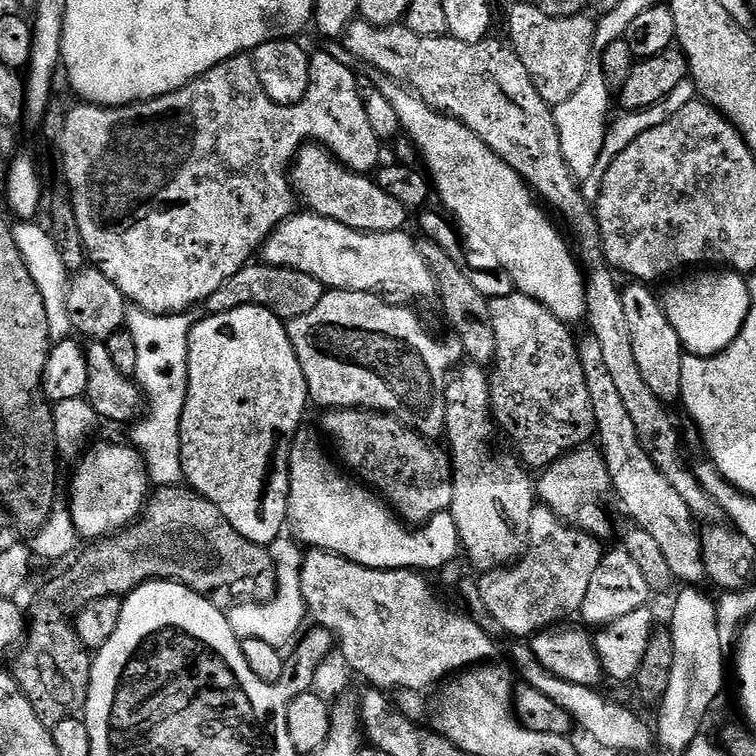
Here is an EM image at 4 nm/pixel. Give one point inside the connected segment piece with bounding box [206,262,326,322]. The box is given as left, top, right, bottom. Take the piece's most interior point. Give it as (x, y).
(279, 290)

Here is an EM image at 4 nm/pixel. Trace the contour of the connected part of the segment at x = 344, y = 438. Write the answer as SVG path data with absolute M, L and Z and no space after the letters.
M337 408L323 413L319 431L326 437L327 443L336 447L335 455L340 455L339 463L348 464L347 471L357 481L363 482L369 489L375 490L386 501L389 508L403 523L409 526L427 524L434 514L447 512L452 507L452 465L443 451L435 448L419 432L405 428L401 420L387 416L385 412L373 412L367 408Z

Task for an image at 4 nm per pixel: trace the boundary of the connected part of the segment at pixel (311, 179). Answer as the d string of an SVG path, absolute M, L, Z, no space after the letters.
M309 142L296 153L290 169L292 191L299 203L304 204L309 213L334 222L342 222L350 230L386 234L398 232L405 227L410 216L409 209L402 206L395 198L390 198L386 190L377 186L371 175L351 172L345 168L323 144Z

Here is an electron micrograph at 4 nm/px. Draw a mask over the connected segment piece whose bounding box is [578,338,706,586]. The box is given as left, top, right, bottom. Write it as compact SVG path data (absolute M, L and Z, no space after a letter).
M594 338L587 339L581 339L578 344L580 362L586 376L586 390L590 392L590 406L594 406L598 447L610 474L612 492L628 511L627 519L646 530L646 534L651 534L654 542L658 542L673 577L684 586L703 585L706 577L698 521L686 502L682 502L682 496L675 493L674 486L670 486L670 482L666 482L666 478L654 466L651 453L642 450L638 434L634 431L634 422L618 395L615 383L610 379L610 370L606 370L602 346L598 346Z

